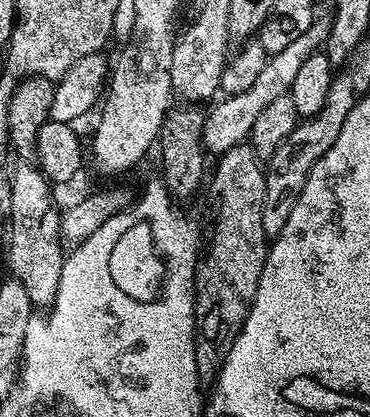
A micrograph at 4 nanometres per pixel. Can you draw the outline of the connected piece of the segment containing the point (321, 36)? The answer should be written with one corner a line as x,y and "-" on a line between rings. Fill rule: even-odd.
313,17
310,28
306,28
306,32
302,36
297,36
291,44
286,44
286,48
282,48
282,52
269,57
266,68
262,68
258,81
253,86
246,88
246,92
241,94
229,94
221,97
215,103
217,106
213,108
212,112
210,110
204,119
202,141
205,151
209,155
219,156
238,144
248,142
254,128
254,120
258,120
262,108
266,108
266,104
270,104
273,100
292,93
292,85
298,76
298,68
302,68
302,64
306,60
310,60
310,56
321,53
325,49
331,31
331,17

